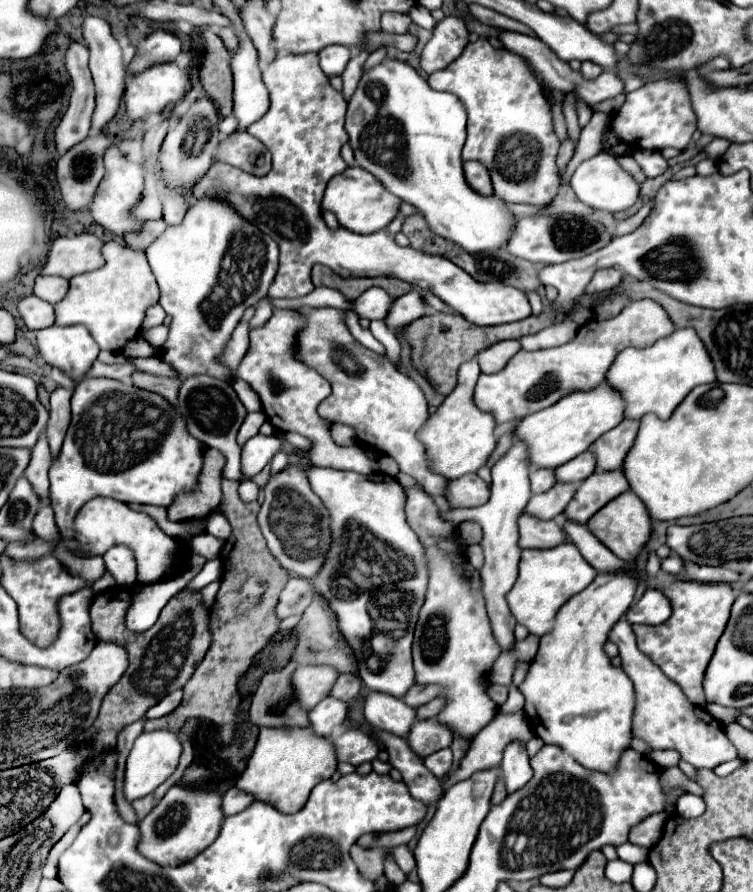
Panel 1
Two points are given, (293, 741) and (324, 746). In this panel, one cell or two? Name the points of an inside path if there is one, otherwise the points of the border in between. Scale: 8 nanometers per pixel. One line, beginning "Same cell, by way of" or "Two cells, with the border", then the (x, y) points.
Same cell, by way of (309, 745)

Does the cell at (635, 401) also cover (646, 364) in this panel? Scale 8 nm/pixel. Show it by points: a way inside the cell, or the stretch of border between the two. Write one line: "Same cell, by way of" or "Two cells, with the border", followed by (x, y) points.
Same cell, by way of (638, 392)

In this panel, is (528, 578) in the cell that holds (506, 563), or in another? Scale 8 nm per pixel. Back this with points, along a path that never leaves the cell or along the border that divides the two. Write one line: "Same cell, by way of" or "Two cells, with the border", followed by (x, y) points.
Two cells, with the border (517, 623), (508, 606), (506, 596), (516, 583), (522, 549)

